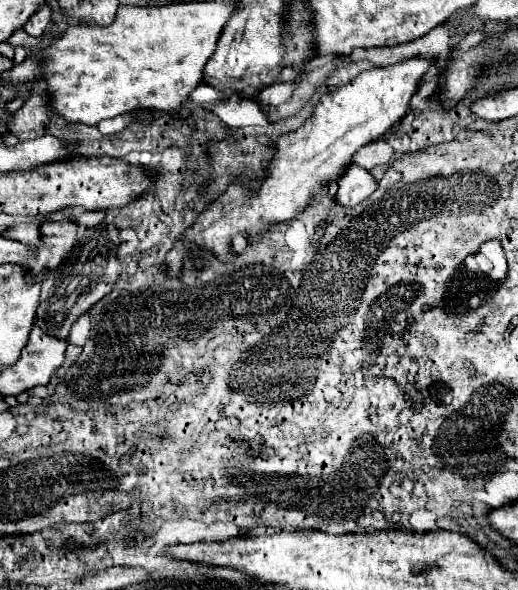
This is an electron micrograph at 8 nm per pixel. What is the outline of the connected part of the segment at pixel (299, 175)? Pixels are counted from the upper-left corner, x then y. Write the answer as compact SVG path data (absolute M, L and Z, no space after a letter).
M413 57L407 59L403 63L395 63L395 65L387 65L387 67L375 67L369 71L359 73L353 81L349 81L347 85L343 85L341 89L327 93L319 99L313 117L307 119L307 123L287 135L279 137L277 143L277 151L275 151L275 159L269 165L269 177L263 181L261 189L257 193L249 193L249 189L245 189L243 185L229 185L227 193L217 199L199 219L197 223L189 229L189 233L185 233L181 245L175 245L173 251L167 255L167 273L169 275L179 275L181 265L183 265L183 255L187 253L187 249L191 247L191 243L197 243L199 247L211 249L221 261L231 261L233 259L233 251L231 251L231 239L235 235L241 233L251 233L251 237L261 235L269 225L275 225L277 221L287 221L293 219L297 213L303 213L307 201L311 199L311 195L321 189L321 185L329 183L335 177L341 177L341 169L345 169L345 165L351 163L351 155L367 145L369 141L375 141L377 137L381 137L387 129L391 129L409 109L411 109L411 97L415 93L415 87L419 83L419 79L427 73L429 65L433 65L431 59L427 57Z

